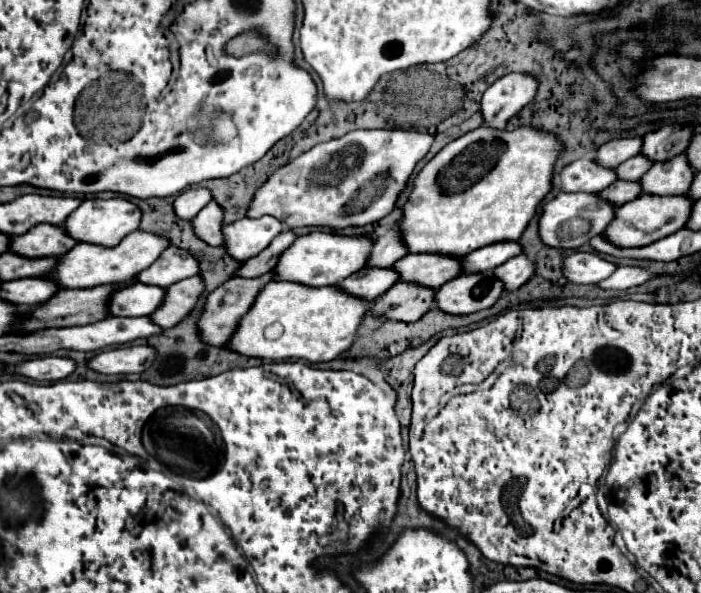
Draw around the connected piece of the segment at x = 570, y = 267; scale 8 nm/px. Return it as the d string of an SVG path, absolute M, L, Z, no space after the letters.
M573 252L565 258L563 272L573 284L599 284L611 272L615 272L615 264L607 262L595 252Z

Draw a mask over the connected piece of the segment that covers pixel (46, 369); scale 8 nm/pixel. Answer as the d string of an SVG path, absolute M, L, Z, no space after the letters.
M45 356L45 358L35 358L35 360L27 360L19 366L7 366L7 372L19 372L27 378L33 380L41 380L41 382L57 382L57 380L65 380L67 376L71 376L77 368L77 362L71 358L55 358L55 356Z

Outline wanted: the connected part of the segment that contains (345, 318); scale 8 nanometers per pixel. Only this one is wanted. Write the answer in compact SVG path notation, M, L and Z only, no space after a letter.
M271 282L257 296L227 344L239 354L255 358L329 362L353 346L367 310L367 300L347 296L339 286L311 288L299 282Z

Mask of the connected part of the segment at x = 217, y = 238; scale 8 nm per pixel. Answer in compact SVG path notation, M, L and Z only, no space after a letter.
M211 200L193 220L195 234L211 246L223 246L223 208Z

